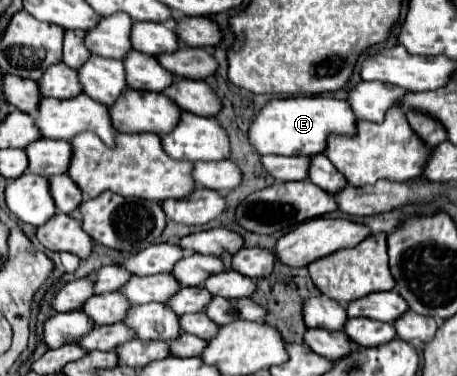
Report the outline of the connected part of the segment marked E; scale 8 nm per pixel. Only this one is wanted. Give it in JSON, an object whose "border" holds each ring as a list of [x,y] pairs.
{"border":[[[334,97],[274,99],[252,121],[250,143],[260,155],[318,155],[330,135],[356,135],[356,121],[350,103]]]}

